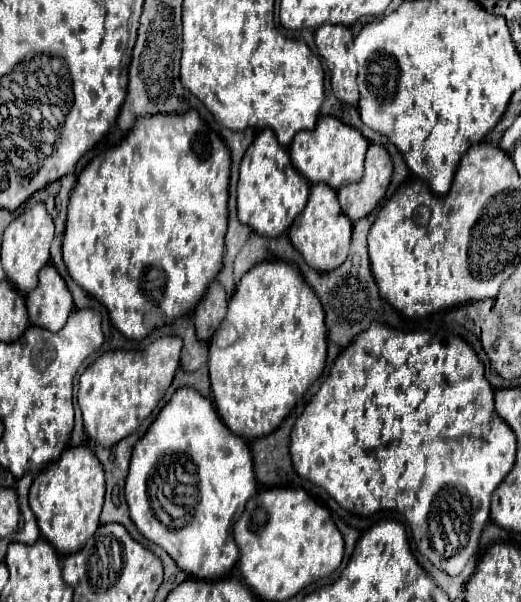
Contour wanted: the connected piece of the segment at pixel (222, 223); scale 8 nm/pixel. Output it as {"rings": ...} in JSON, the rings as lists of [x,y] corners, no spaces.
{"rings":[[[188,111],[184,115],[152,115],[140,117],[128,137],[112,151],[94,157],[78,177],[78,183],[70,195],[68,217],[66,217],[66,233],[64,233],[64,263],[72,279],[92,297],[96,297],[110,313],[110,321],[116,329],[120,329],[128,339],[144,339],[156,327],[182,317],[184,313],[192,311],[202,295],[208,289],[208,283],[216,279],[218,271],[222,269],[224,257],[224,235],[228,227],[228,181],[230,181],[230,151],[226,143],[214,133],[198,111]]]}

